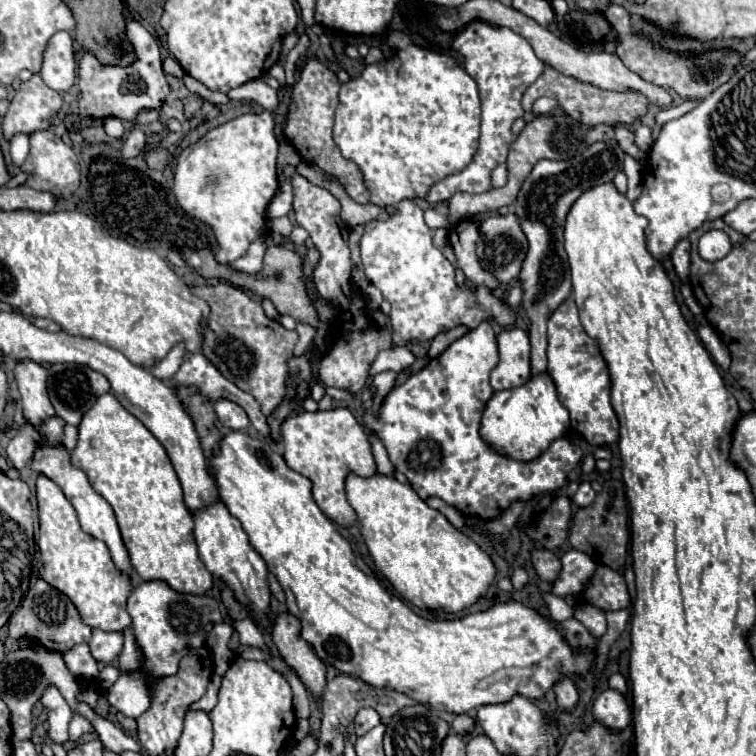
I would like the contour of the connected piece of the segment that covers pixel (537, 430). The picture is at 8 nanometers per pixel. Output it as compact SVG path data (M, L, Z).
M543 371L521 387L495 393L483 413L481 433L493 449L499 449L499 453L507 457L535 457L535 453L543 453L555 437L567 433L569 423L569 411L561 405L553 379Z

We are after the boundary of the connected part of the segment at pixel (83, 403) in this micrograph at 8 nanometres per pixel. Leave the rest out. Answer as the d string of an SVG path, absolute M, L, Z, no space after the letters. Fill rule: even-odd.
M67 363L51 365L47 385L55 413L69 425L79 425L95 401L109 391L109 381L101 373Z

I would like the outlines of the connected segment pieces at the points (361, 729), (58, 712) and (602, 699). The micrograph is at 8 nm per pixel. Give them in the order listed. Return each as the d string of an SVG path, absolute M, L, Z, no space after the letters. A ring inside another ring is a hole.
M361 709L355 717L355 735L363 737L367 731L377 727L379 723L381 723L379 713L375 713L375 709Z
M55 687L47 689L47 693L41 697L41 705L47 711L47 723L49 723L47 737L53 743L63 745L67 741L67 727L73 717L71 707L67 705L67 701L61 697L61 693Z
M615 689L599 693L593 701L593 719L605 725L609 731L623 731L629 727L631 713L625 697Z

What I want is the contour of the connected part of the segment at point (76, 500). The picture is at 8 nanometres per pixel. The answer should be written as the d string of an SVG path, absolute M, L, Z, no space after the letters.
M39 447L35 451L35 457L33 457L33 471L49 477L51 481L55 481L61 491L65 493L65 497L71 501L71 505L77 509L77 517L79 517L79 523L81 523L81 529L85 533L89 533L91 537L95 539L101 539L109 553L111 553L111 559L115 563L115 567L133 577L133 567L131 567L131 561L129 561L129 553L127 553L127 547L123 545L123 539L121 539L121 533L119 533L119 525L117 525L117 519L115 519L115 513L113 513L113 507L99 495L91 489L89 481L87 481L87 475L81 471L81 469L75 469L69 461L69 451L65 447Z

